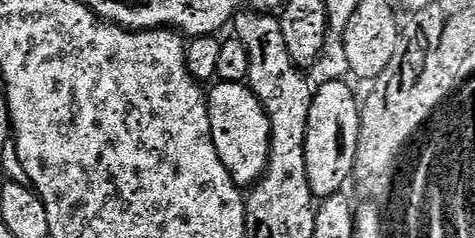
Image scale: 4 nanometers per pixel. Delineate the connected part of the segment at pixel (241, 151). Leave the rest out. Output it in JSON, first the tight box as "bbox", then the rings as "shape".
{"bbox":[207,82,272,186],"shape":[[[216,82],[211,88],[207,93],[208,113],[212,141],[218,150],[218,158],[222,158],[222,166],[226,166],[235,184],[252,186],[268,169],[268,160],[271,158],[272,119],[247,83]]]}

